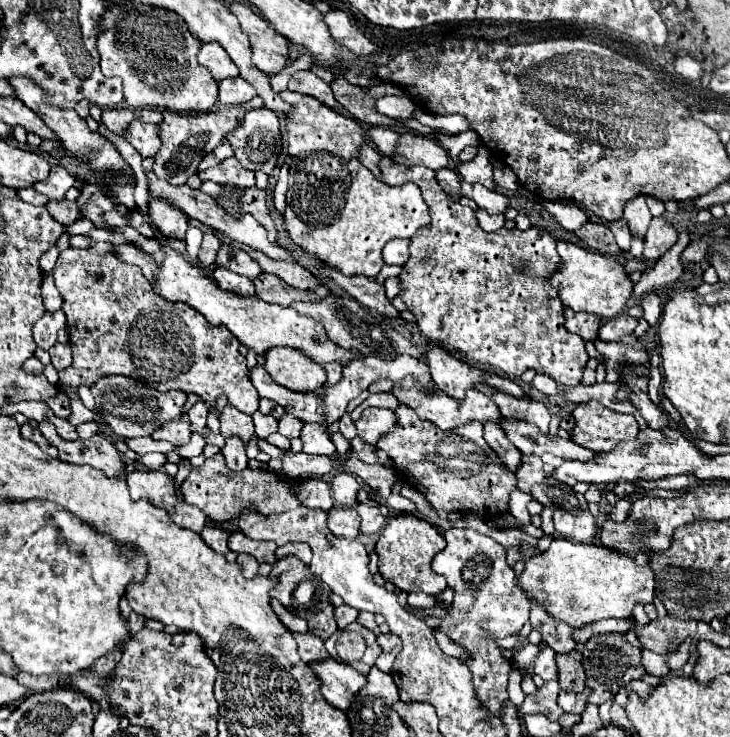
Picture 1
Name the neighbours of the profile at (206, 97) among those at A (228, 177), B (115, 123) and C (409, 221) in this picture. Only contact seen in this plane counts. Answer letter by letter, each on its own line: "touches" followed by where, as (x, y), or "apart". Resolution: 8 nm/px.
A: apart
B: touches (131, 108)
C: apart

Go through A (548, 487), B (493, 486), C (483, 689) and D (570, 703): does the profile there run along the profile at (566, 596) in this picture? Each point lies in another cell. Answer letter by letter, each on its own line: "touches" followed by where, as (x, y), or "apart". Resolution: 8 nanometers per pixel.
A: touches (581, 542)
B: apart
C: touches (521, 589)
D: apart

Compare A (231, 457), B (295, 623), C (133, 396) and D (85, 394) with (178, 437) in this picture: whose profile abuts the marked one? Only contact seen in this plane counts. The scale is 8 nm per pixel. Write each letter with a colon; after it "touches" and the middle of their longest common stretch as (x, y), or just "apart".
A: apart
B: apart
C: touches (165, 422)
D: apart

